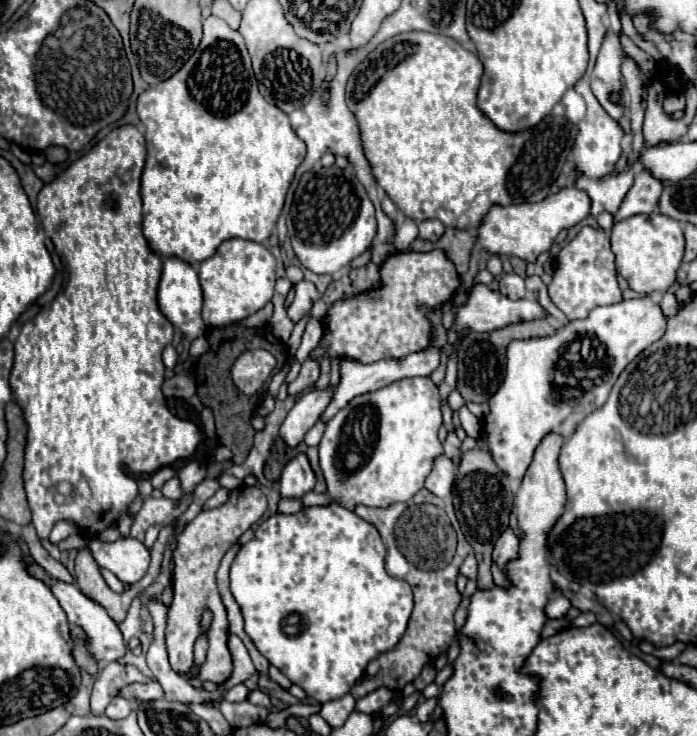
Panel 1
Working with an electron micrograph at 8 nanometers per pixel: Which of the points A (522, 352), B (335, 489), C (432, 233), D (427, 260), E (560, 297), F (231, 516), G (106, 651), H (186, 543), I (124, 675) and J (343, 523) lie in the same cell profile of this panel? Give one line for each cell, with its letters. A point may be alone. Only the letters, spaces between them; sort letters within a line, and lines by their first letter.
A
B
C
D
E
F H
G
I
J

